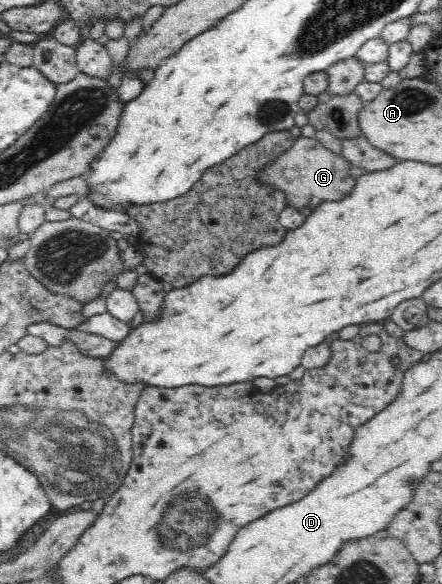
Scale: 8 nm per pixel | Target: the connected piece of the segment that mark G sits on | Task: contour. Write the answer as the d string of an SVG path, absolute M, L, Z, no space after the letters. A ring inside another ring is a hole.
M300 136L287 152L259 171L257 181L273 188L273 191L283 192L286 206L301 212L305 208L314 210L326 201L341 201L350 194L357 185L357 179L351 176L352 168L352 163L342 154L325 149L315 137Z

